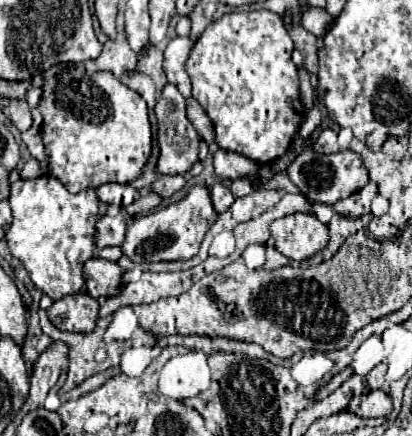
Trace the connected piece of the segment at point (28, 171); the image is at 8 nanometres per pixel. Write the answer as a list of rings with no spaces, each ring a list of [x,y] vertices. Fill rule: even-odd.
[[[30,158],[20,172],[22,179],[34,179],[40,175],[42,175],[40,164],[34,158]]]

